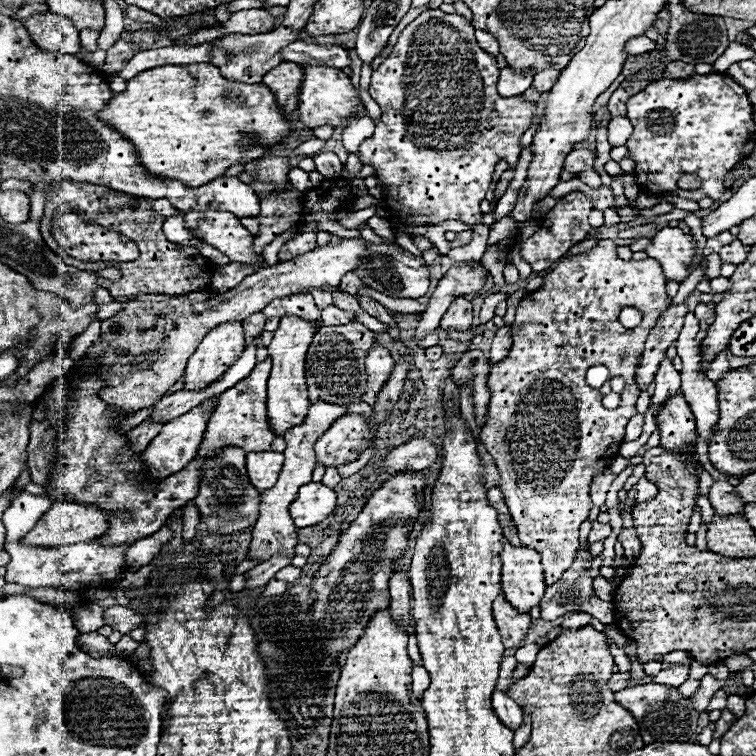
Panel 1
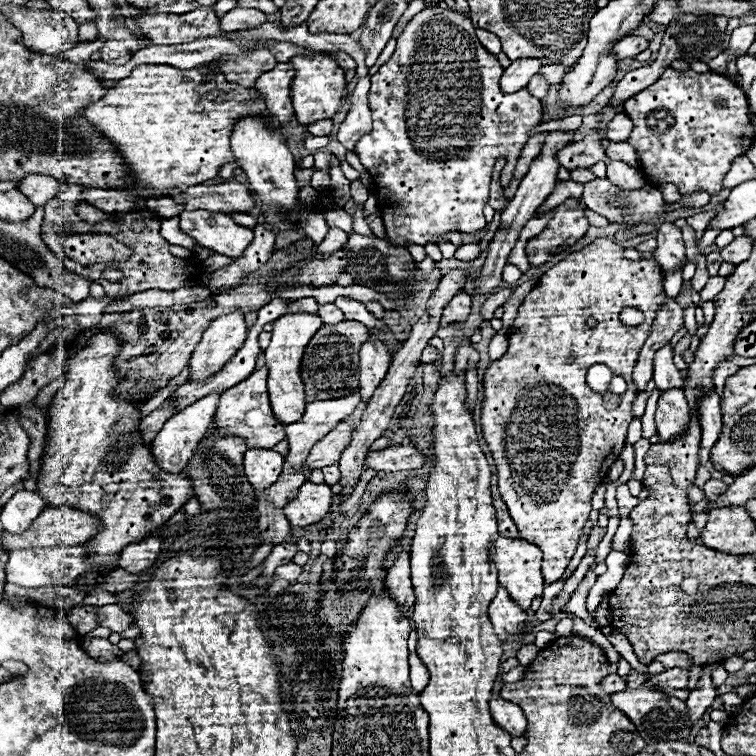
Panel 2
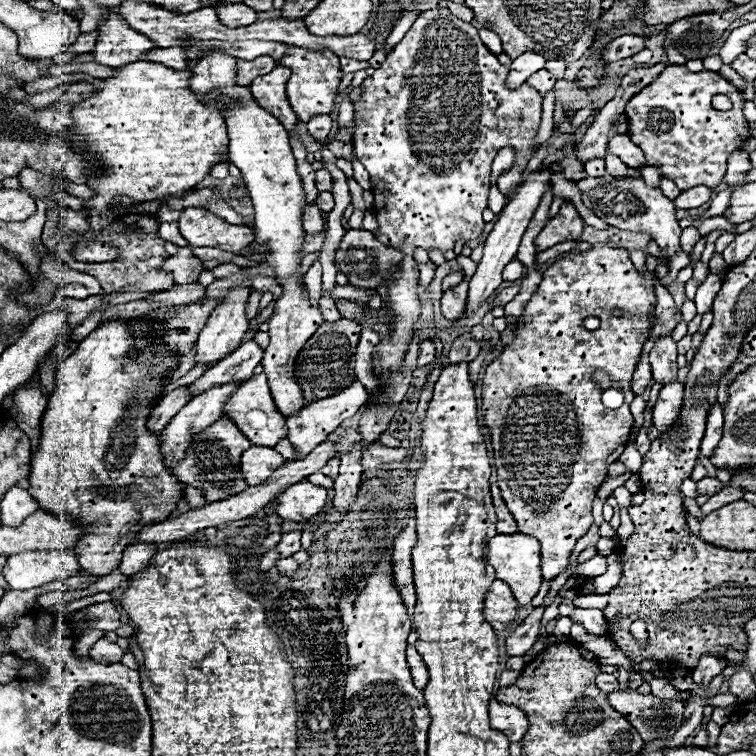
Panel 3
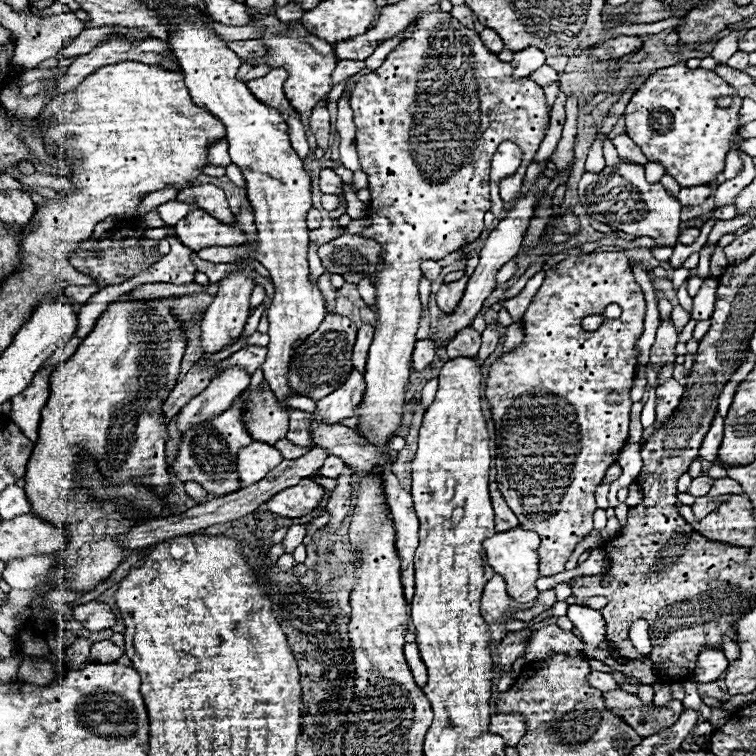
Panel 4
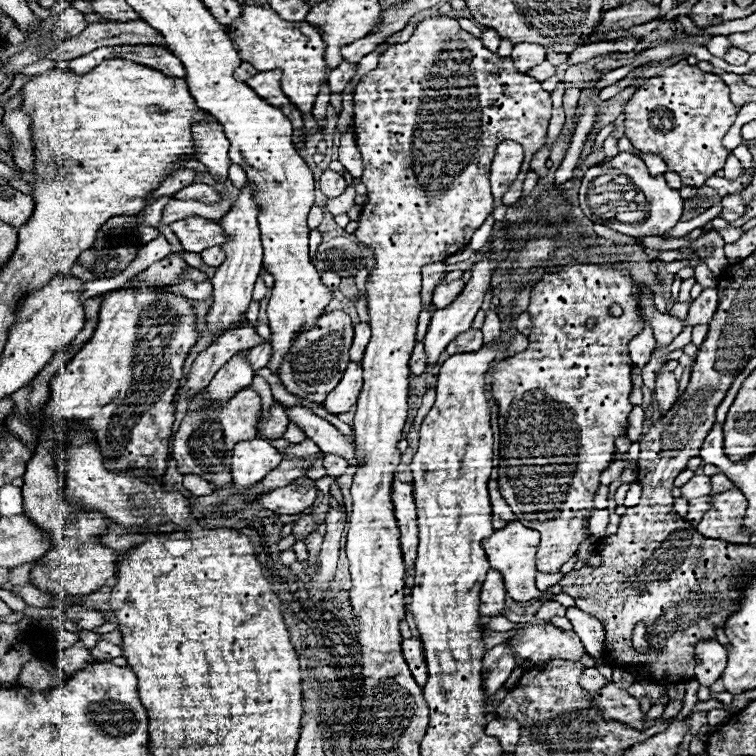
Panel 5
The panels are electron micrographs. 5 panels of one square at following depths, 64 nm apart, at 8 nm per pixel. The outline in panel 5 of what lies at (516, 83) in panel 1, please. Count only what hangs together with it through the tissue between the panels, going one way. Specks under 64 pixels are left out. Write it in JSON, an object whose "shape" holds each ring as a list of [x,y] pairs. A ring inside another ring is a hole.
{"shape":[[[522,42],[522,44],[516,44],[512,48],[512,60],[514,60],[514,66],[522,72],[526,72],[528,68],[540,64],[542,60],[546,58],[546,50],[544,46],[540,44],[528,44],[528,42]]]}

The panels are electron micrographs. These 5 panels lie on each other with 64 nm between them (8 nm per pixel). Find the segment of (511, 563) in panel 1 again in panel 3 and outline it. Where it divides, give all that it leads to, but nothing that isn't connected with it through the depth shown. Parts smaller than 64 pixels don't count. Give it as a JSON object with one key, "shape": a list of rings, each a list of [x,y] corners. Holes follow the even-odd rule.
{"shape":[[[516,532],[516,534],[496,534],[494,538],[490,538],[486,542],[488,546],[488,554],[486,560],[490,566],[496,568],[496,576],[502,578],[514,598],[518,600],[520,606],[530,604],[530,600],[538,594],[540,590],[540,582],[542,582],[542,574],[540,574],[540,542],[534,536]]]}

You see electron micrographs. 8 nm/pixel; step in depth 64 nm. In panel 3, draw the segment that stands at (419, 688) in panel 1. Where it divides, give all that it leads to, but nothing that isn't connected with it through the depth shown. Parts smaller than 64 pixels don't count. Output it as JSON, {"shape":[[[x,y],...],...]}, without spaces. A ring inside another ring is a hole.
{"shape":[[[408,644],[406,648],[406,656],[408,656],[408,664],[410,664],[410,672],[412,672],[412,678],[414,678],[414,686],[418,686],[420,690],[428,684],[428,670],[426,670],[426,664],[422,662],[420,654],[416,652],[416,648],[412,644]]]}

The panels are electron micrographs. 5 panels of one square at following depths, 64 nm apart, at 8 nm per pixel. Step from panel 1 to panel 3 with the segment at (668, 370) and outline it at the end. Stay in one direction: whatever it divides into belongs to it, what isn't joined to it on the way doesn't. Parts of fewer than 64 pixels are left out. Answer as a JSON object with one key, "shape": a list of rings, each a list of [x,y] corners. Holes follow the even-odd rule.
{"shape":[[[672,334],[662,336],[656,340],[654,348],[650,350],[650,364],[652,364],[652,376],[656,382],[674,382],[676,380],[676,340]]]}

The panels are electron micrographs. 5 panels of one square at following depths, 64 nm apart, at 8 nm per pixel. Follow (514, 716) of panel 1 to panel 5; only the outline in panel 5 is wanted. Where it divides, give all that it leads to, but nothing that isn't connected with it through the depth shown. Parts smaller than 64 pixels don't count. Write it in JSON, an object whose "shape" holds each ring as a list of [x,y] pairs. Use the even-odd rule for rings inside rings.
{"shape":[[[494,718],[492,722],[488,722],[488,726],[486,726],[484,732],[488,736],[494,736],[494,738],[500,740],[502,752],[512,754],[516,750],[516,742],[520,738],[520,726],[518,726],[518,722],[508,720],[508,718]]]}

